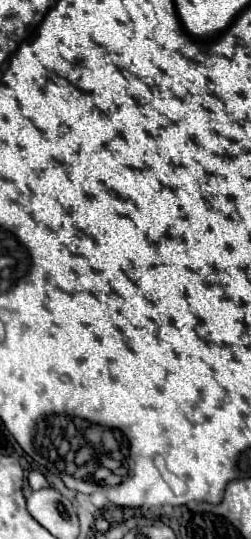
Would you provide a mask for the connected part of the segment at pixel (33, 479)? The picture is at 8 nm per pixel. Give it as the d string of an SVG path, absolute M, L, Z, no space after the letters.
M30 471L30 475L28 475L28 483L30 483L30 489L34 489L34 491L50 487L50 483L46 481L46 477L44 477L40 471Z

